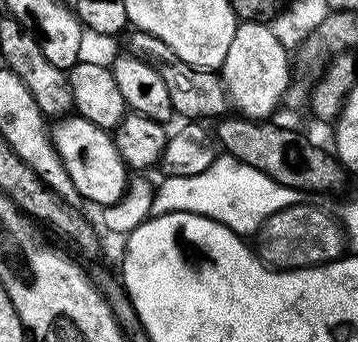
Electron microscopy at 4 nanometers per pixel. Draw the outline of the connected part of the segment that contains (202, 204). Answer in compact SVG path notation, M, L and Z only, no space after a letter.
M226 153L214 154L204 173L195 173L195 177L165 175L162 180L161 184L156 184L150 216L180 211L195 213L219 221L246 237L253 237L256 231L258 234L275 217L302 206L300 192L281 185L242 158Z

